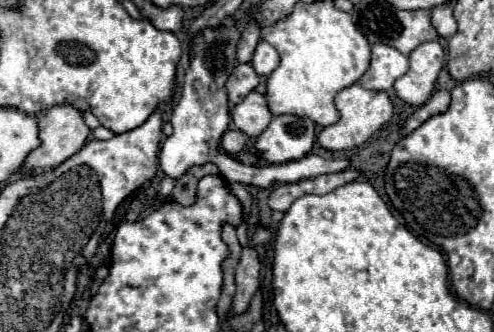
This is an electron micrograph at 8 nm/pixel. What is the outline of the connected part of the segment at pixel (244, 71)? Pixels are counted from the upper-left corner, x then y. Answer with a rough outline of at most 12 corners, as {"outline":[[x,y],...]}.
{"outline":[[237,65],[227,81],[231,103],[241,103],[259,85],[251,65]]}

